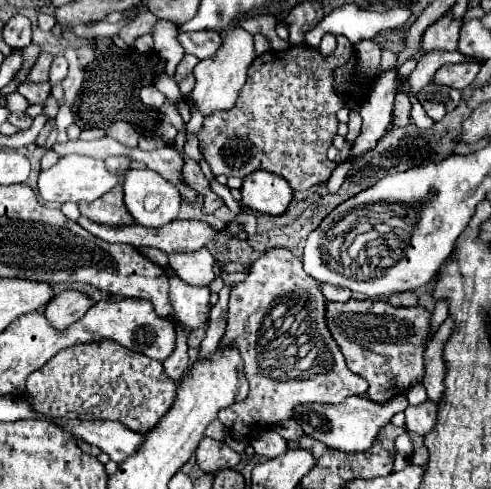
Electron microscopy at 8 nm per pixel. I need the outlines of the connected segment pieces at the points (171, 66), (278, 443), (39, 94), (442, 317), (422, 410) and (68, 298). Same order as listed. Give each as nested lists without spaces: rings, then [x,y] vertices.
[[[160,21],[154,29],[154,49],[160,53],[160,57],[166,59],[166,73],[172,75],[176,69],[176,63],[184,57],[184,47],[178,41],[178,31],[174,23]]]
[[[270,429],[270,431],[260,433],[260,435],[252,441],[252,447],[254,447],[256,455],[262,455],[262,457],[266,457],[266,459],[272,459],[274,455],[284,453],[286,447],[288,447],[288,443],[286,443],[274,429]]]
[[[50,81],[46,83],[22,83],[18,91],[34,105],[34,103],[44,103],[44,99],[50,95]]]
[[[438,301],[436,307],[434,307],[434,313],[432,313],[432,319],[430,319],[430,325],[432,325],[430,329],[432,331],[428,331],[428,339],[434,337],[436,329],[446,321],[446,317],[448,317],[448,303],[446,301]]]
[[[426,399],[422,405],[408,405],[404,411],[406,429],[418,435],[426,435],[426,431],[432,431],[436,425],[436,409],[438,405],[430,399]]]
[[[66,289],[60,295],[54,295],[50,299],[44,313],[56,329],[64,329],[64,327],[72,325],[76,319],[80,319],[92,305],[94,305],[94,301],[86,293]]]

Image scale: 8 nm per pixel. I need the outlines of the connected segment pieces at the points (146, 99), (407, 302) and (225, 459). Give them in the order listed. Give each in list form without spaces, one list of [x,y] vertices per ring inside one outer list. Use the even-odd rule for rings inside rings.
[[[154,85],[143,88],[139,96],[144,104],[155,109],[160,109],[165,102],[165,96]]]
[[[394,293],[388,297],[388,303],[394,307],[410,307],[418,303],[418,297],[416,293]]]
[[[204,437],[196,449],[196,463],[202,471],[214,473],[220,469],[236,467],[240,463],[240,455],[234,449],[230,449],[224,441]]]

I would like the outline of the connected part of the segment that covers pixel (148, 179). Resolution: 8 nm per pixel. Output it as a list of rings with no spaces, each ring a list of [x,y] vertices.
[[[130,169],[126,173],[126,179],[124,179],[124,205],[126,205],[126,209],[130,211],[130,215],[134,217],[134,221],[138,225],[162,227],[162,225],[174,221],[178,217],[180,203],[182,203],[180,191],[170,181],[166,181],[160,173],[156,173],[152,169]]]

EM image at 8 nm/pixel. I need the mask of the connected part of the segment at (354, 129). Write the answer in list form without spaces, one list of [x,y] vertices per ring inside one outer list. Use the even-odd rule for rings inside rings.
[[[351,112],[349,114],[349,121],[347,124],[348,124],[348,133],[345,139],[350,145],[352,145],[361,131],[362,118],[360,114],[356,112]]]

